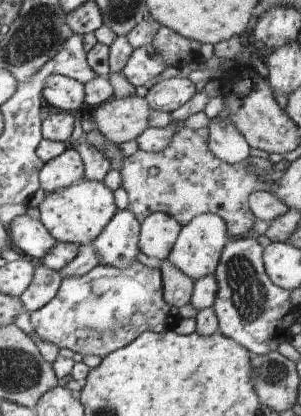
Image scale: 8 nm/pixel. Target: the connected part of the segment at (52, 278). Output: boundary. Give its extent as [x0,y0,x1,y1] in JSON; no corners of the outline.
[19,263,61,313]

